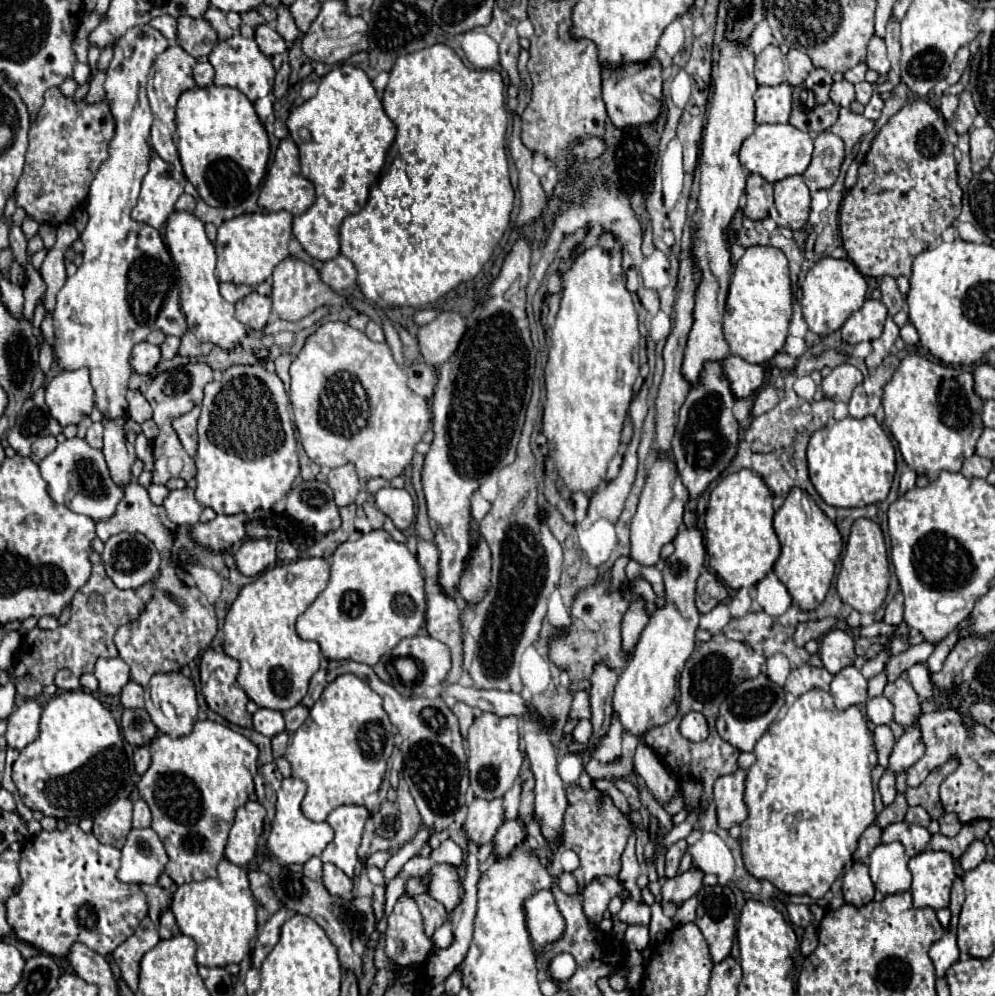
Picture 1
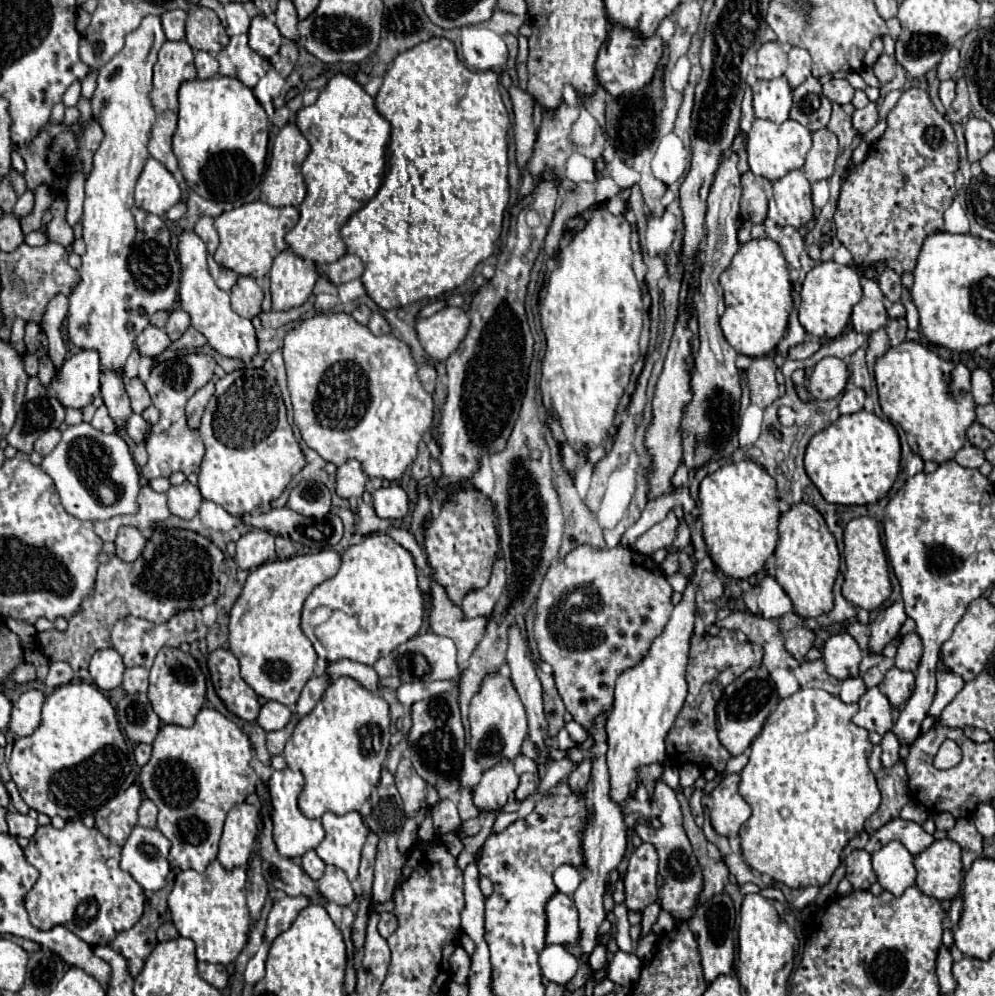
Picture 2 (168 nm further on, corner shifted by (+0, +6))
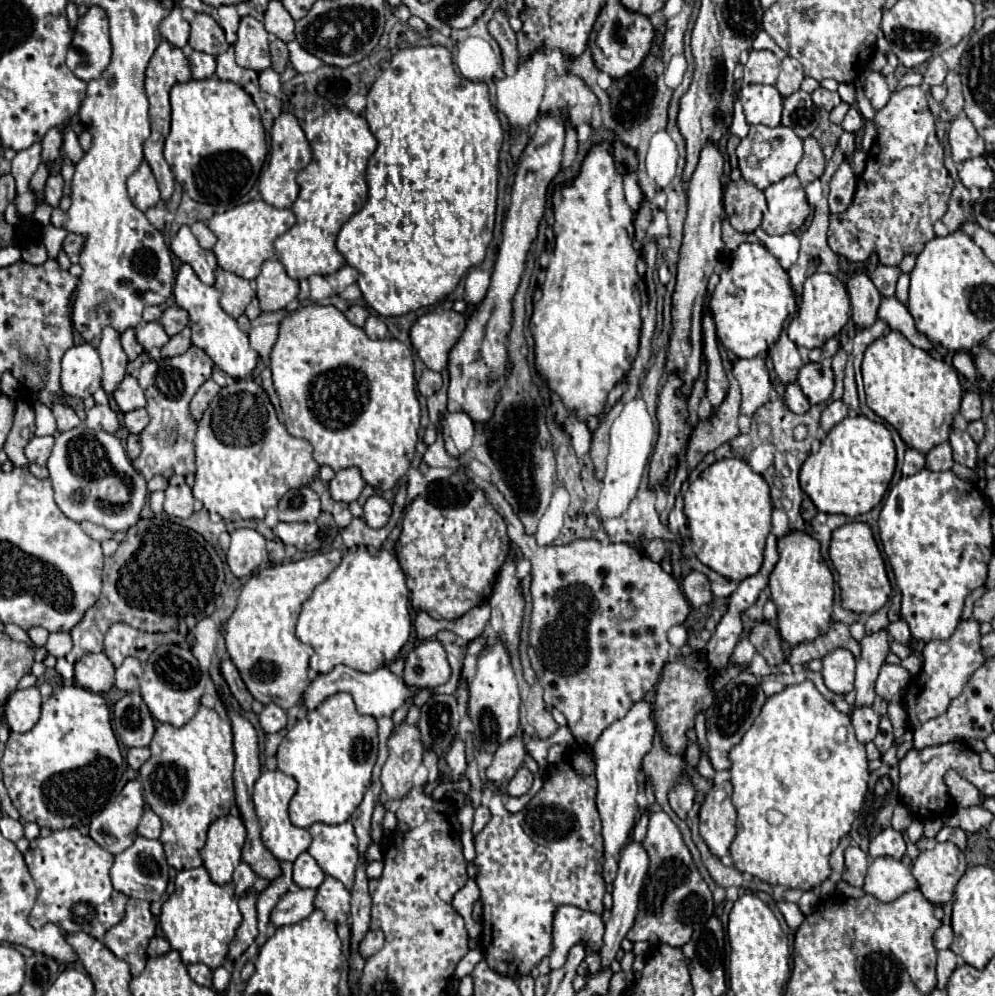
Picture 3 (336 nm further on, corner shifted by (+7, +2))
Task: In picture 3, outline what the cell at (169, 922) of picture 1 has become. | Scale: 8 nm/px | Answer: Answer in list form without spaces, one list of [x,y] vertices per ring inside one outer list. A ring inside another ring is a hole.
[[[156,935],[156,937],[150,939],[150,945],[148,945],[148,955],[150,955],[150,957],[164,955],[164,953],[168,953],[168,951],[170,951],[170,943],[168,943],[164,937]]]

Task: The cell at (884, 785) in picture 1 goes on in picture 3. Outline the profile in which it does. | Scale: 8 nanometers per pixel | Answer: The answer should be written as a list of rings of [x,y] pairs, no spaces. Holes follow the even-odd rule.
[[[882,717],[880,719],[880,729],[878,729],[878,735],[874,739],[874,745],[878,747],[878,751],[884,755],[894,743],[894,733],[892,733],[892,725],[888,721],[888,717]]]

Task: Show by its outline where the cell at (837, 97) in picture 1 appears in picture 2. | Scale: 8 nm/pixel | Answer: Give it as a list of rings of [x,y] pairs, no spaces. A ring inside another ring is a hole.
[[[831,79],[823,85],[823,95],[829,101],[839,103],[839,105],[849,103],[853,99],[853,93],[855,93],[855,89],[845,79]]]

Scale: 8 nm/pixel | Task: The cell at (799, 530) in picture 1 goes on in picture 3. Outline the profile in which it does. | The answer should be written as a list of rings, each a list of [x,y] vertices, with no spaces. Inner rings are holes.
[[[790,531],[778,539],[780,559],[770,575],[772,601],[778,607],[778,631],[784,641],[798,645],[826,633],[832,621],[834,577],[820,555],[820,543],[804,531]]]

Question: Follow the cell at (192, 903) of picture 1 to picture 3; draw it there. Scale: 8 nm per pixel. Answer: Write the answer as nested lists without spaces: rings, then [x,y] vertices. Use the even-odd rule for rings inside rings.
[[[206,867],[178,871],[174,879],[174,893],[162,903],[160,927],[174,951],[180,953],[186,965],[204,963],[210,969],[222,967],[228,957],[230,943],[240,927],[242,915],[238,911],[238,897],[234,883],[218,885],[210,879]]]

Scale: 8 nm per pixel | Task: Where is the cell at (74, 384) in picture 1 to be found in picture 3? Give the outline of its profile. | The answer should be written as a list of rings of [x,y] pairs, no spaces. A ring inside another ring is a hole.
[[[94,343],[70,347],[62,359],[62,391],[78,399],[90,397],[96,389],[100,389],[100,371],[100,357]]]

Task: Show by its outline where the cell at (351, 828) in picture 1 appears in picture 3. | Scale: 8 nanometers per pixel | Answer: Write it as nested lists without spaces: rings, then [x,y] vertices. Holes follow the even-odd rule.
[[[350,821],[340,825],[314,823],[308,827],[312,845],[308,853],[316,859],[322,871],[344,883],[346,889],[354,883],[354,869],[358,865],[358,839]]]

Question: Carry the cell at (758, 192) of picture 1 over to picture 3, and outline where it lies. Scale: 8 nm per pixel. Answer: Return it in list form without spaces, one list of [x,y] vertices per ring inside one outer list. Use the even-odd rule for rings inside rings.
[[[746,179],[730,181],[724,191],[724,211],[728,215],[730,225],[736,231],[754,231],[760,227],[762,213],[766,209],[764,193],[748,183]]]

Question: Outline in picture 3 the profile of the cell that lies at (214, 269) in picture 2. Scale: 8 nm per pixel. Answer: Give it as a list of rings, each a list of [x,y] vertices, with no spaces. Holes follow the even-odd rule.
[[[180,227],[178,235],[172,239],[170,247],[184,263],[188,263],[196,271],[196,275],[200,277],[202,283],[206,283],[206,285],[216,283],[216,269],[218,269],[216,257],[212,251],[206,251],[198,245],[198,239],[192,235],[190,227]]]

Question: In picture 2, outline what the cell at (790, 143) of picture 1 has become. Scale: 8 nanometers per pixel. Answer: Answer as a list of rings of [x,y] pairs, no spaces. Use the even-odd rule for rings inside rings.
[[[755,119],[753,129],[747,135],[749,167],[755,175],[765,177],[769,181],[777,181],[783,175],[787,175],[789,171],[803,167],[805,155],[809,149],[811,149],[811,133],[807,131],[807,127],[803,127],[801,123],[797,123],[793,119],[787,119],[781,125],[775,125],[775,123],[763,121],[763,119]]]

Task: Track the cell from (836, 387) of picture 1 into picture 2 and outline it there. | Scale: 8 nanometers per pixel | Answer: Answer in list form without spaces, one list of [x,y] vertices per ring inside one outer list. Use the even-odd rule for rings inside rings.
[[[825,357],[821,359],[811,377],[809,377],[809,385],[811,385],[811,397],[815,401],[827,401],[837,397],[849,379],[849,369],[845,365],[845,361],[837,359],[837,357]]]

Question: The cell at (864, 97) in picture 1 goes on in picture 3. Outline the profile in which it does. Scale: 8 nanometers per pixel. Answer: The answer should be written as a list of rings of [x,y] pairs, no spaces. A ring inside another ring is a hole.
[[[850,107],[848,113],[846,113],[846,117],[844,117],[844,121],[842,121],[842,129],[856,133],[856,131],[862,129],[862,123],[864,123],[864,119],[862,119],[860,111],[856,107]]]

